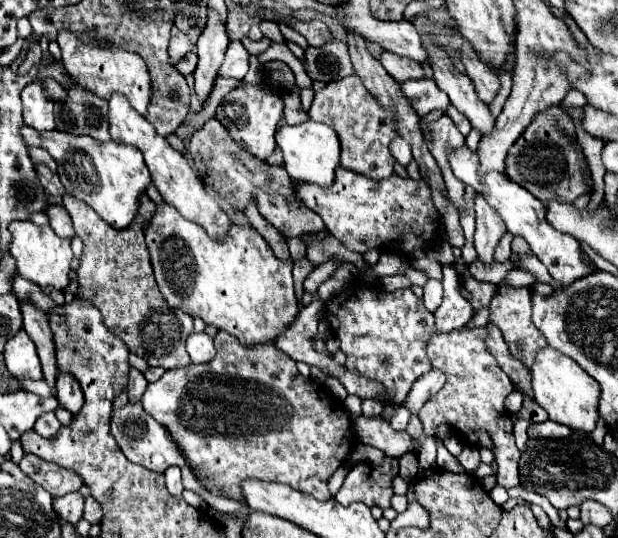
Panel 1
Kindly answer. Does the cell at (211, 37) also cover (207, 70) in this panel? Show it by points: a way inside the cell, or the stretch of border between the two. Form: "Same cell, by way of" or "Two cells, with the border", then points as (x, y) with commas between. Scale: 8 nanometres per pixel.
Same cell, by way of (206, 68)

